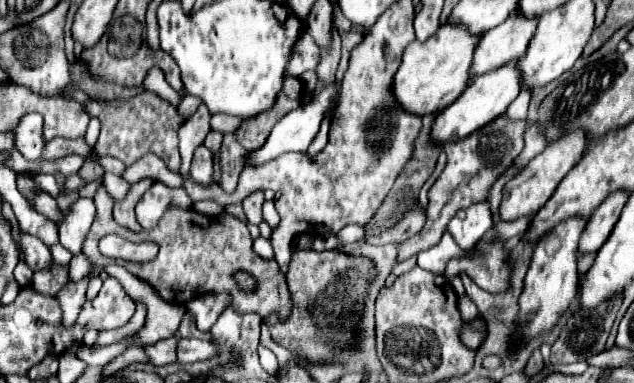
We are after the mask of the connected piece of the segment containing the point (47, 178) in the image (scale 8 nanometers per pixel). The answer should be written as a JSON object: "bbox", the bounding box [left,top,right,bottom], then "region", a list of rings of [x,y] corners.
{"bbox":[34,173,60,199],"region":[[[36,173],[36,175],[34,176],[34,180],[50,196],[52,196],[54,199],[57,198],[60,193],[60,188],[57,185],[53,175]]]}

